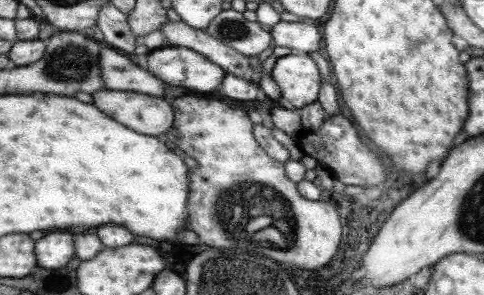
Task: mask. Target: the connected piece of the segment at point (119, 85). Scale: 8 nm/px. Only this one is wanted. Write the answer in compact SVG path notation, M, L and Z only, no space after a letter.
M114 46L102 49L100 65L106 88L110 90L132 90L148 92L150 96L164 96L164 81L130 62L123 51Z

